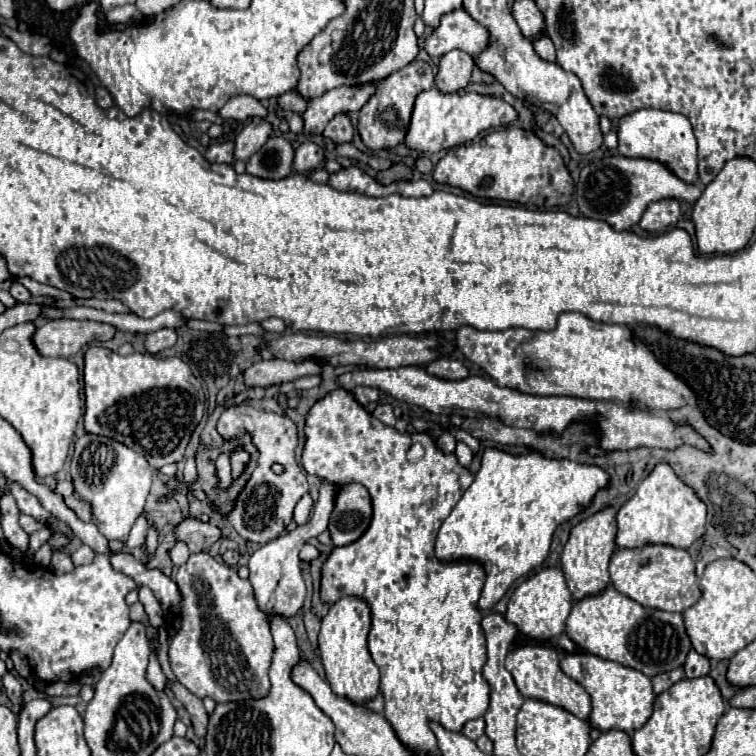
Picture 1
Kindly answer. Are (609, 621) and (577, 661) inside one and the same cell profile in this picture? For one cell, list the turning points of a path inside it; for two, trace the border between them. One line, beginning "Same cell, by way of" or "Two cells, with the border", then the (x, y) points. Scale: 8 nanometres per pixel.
Two cells, with the border (579, 650), (639, 670), (639, 672), (642, 672), (651, 679)

